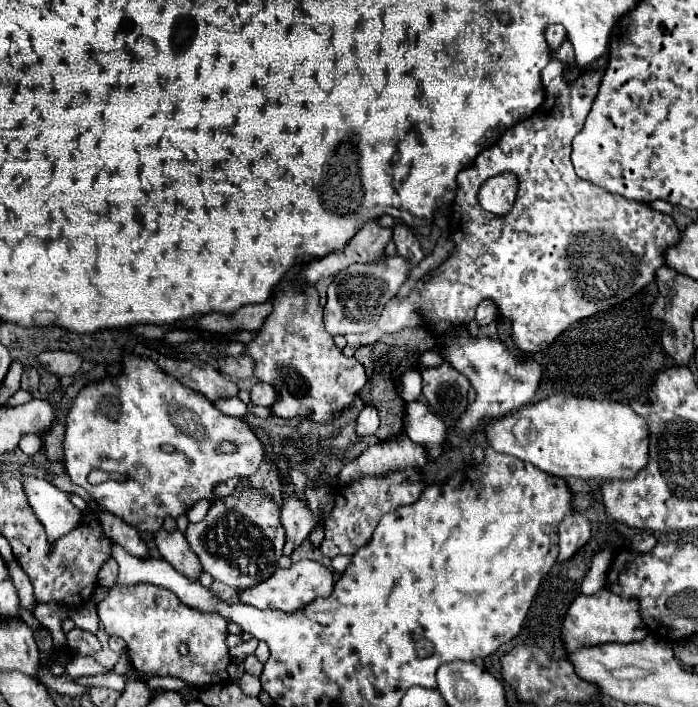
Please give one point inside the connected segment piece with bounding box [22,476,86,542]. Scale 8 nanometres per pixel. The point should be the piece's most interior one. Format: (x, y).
(54, 510)

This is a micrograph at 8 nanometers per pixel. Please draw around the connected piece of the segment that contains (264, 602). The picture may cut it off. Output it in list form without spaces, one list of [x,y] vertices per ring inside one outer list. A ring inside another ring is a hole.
[[[302,560],[298,564],[292,564],[290,568],[278,568],[262,584],[256,584],[256,588],[242,588],[242,590],[236,590],[236,592],[238,592],[238,600],[242,604],[248,604],[248,606],[254,606],[254,608],[260,608],[260,610],[278,608],[278,610],[284,610],[284,612],[294,612],[294,610],[310,604],[314,598],[330,596],[332,590],[334,590],[332,572],[320,562]]]

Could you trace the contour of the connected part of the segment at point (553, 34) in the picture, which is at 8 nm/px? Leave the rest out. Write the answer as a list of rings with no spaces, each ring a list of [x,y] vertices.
[[[560,24],[551,25],[546,28],[544,36],[546,36],[546,42],[548,42],[550,50],[558,50],[560,44],[562,44],[562,40],[566,40],[566,30]]]

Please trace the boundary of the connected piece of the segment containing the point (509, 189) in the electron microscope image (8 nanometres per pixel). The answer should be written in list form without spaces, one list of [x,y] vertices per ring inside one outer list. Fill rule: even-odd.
[[[502,172],[496,176],[488,178],[480,186],[478,192],[478,202],[486,212],[492,214],[506,214],[510,212],[518,191],[518,178],[512,172]]]

